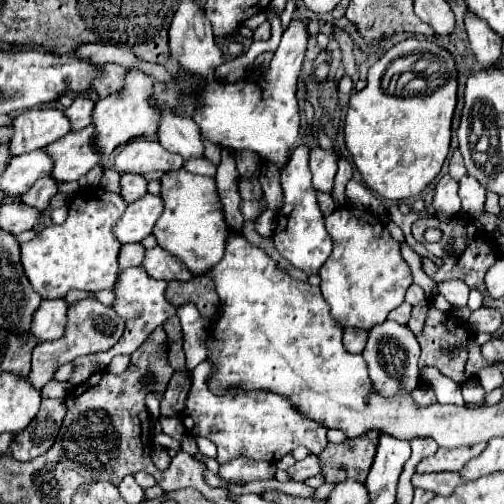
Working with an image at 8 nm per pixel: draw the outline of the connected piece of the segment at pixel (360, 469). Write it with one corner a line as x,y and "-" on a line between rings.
368,432
356,440
328,444
324,452
316,454
320,458
320,474
324,476
324,482
340,484
346,478
364,482
374,462
378,436
380,432

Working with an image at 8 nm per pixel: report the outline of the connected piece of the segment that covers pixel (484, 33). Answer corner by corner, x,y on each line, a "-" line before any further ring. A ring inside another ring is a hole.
468,10
464,14
464,26
470,38
470,46
472,52
476,54
478,62
488,68
494,62
498,62
502,58
500,46
502,46
502,38
496,36
496,32
492,32
492,28
488,28
488,24
484,24
484,20
476,20
476,16
468,16

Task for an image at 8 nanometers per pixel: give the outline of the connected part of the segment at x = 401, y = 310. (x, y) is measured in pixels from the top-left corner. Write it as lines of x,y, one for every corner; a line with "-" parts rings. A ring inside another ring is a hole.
402,302
398,308
394,308
394,310
388,314
388,320
394,320
394,322
398,322
398,324
408,324
410,312
412,312
412,306
410,306
408,302

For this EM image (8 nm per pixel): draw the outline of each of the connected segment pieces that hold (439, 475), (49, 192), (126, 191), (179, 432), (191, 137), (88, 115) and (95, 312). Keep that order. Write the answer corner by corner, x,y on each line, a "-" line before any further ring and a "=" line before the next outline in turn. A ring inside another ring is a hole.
434,472
434,474
414,474
412,476
414,488
430,490
440,496
450,496
458,484
462,484
462,480
460,480
460,474
456,472
=
46,176
46,178
36,180
36,184
22,196
22,202
32,208
40,208
40,212
44,212
48,208
50,198
56,192
58,192
58,184
50,176
=
122,174
120,178
120,196
126,202
134,202
146,194
146,180
142,176
=
174,416
174,418
160,418
160,426
162,426
162,432
176,438
176,440
182,440
186,436
186,428
182,426
182,422
=
162,110
160,112
160,124
158,124
158,142
168,150
168,152
176,152
184,158
194,158
194,156
202,156
204,154
204,146
202,146
202,138
200,138
200,128
198,124
188,118
188,116
178,116
172,110
=
80,96
80,98
74,100
74,104
70,108
64,110
64,114
68,116
74,132
92,124
92,108
94,108
94,102
88,100
86,96
=
80,300
68,308
68,322
66,322
66,334
60,340
54,342
42,342
32,352
32,370
26,376
28,382
34,388
42,388
48,380
52,380
58,366
72,362
78,356
94,354
94,352
108,352
124,334
124,320
110,308
100,304
98,300

